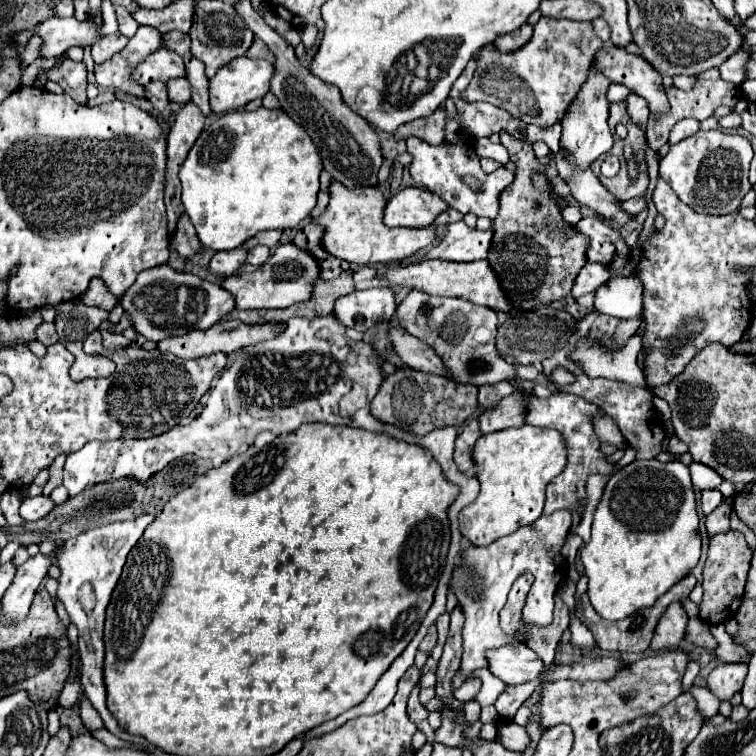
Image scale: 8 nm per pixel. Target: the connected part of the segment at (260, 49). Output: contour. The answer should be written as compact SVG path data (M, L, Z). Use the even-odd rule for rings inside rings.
M254 38L254 44L250 46L250 50L246 52L248 58L264 58L268 54L268 46L260 40L260 38Z

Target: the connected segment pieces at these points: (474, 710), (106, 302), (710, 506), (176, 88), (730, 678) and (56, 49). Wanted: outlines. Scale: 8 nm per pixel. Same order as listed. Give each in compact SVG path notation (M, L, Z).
M469 700L464 703L464 709L466 713L466 723L468 726L479 721L481 707L474 700Z
M92 278L88 290L82 294L82 302L88 306L98 306L98 308L106 308L112 310L114 304L118 302L118 298L114 294L110 294L110 290L104 286L102 278Z
M704 490L702 492L702 512L710 514L722 502L720 490Z
M174 78L172 82L168 82L168 98L172 98L172 102L186 104L190 100L190 94L192 94L192 86L188 78Z
M742 662L720 664L710 672L708 688L720 700L730 700L736 692L740 692L746 672L748 672L748 664L742 664Z
M48 18L38 28L44 44L40 48L40 56L54 58L62 56L62 52L80 46L90 48L102 40L102 24L94 24L88 20L72 18Z

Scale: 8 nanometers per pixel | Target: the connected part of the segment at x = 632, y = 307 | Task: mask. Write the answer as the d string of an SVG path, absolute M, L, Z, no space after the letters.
M636 274L612 278L598 288L594 306L606 316L636 318L642 312L642 290L642 280Z

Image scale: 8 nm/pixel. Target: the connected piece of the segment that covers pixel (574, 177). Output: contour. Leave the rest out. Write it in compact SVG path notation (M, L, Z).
M560 152L554 154L554 162L558 168L558 174L568 182L572 196L586 208L594 210L596 214L600 214L602 218L614 220L620 226L626 226L628 222L634 220L634 214L626 212L620 206L620 200L616 196L612 196L596 178L596 174L592 170L572 170L572 166L568 166L568 162L564 162L564 158L560 158Z

